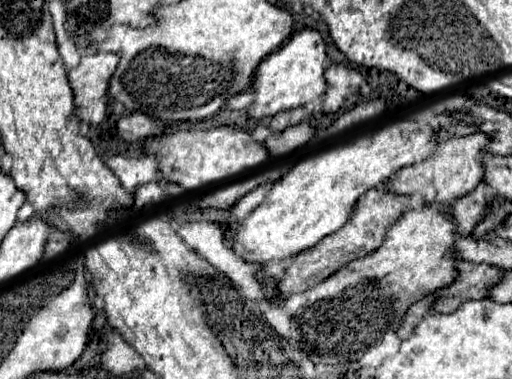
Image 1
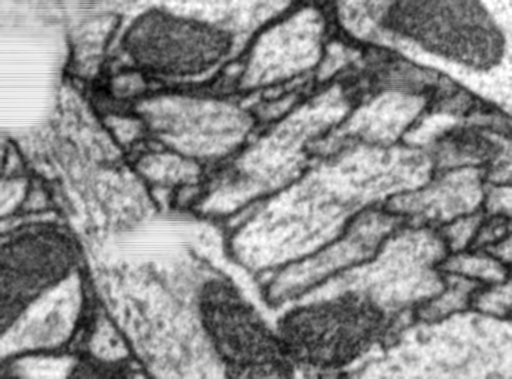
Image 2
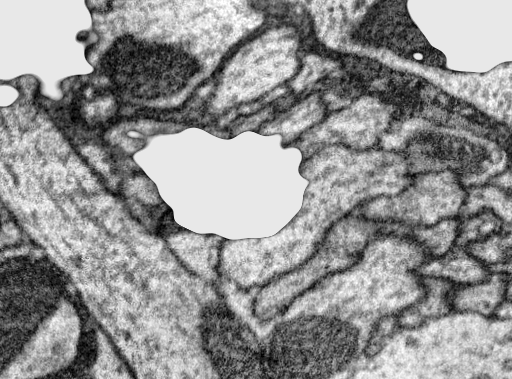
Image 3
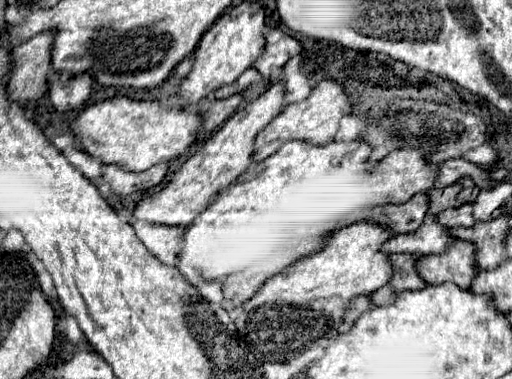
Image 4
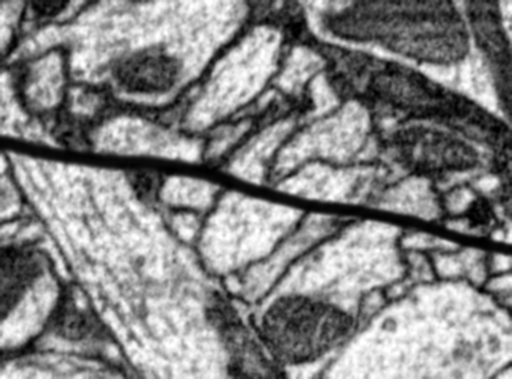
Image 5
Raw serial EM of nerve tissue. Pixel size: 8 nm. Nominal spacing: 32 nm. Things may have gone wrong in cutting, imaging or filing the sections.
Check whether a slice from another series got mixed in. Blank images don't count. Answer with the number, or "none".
none

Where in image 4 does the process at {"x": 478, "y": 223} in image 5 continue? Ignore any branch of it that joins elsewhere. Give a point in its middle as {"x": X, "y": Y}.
{"x": 464, "y": 192}

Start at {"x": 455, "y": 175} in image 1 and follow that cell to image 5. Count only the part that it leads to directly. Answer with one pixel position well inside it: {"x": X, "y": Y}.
{"x": 409, "y": 207}

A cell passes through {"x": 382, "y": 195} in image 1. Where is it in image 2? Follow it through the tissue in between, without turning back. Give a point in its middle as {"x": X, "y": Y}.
{"x": 363, "y": 235}

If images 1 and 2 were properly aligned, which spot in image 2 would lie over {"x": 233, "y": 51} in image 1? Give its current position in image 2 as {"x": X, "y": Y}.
{"x": 236, "y": 16}

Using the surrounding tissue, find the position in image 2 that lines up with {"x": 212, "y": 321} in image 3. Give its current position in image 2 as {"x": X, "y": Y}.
{"x": 218, "y": 303}

